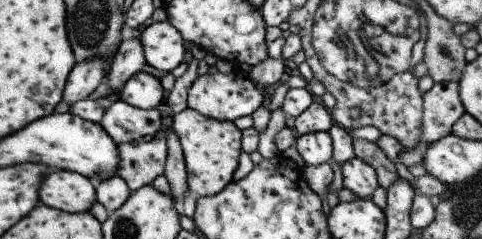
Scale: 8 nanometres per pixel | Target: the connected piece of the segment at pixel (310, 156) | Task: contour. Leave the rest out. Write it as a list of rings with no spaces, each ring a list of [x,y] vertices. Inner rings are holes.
[[[328,131],[300,135],[295,140],[295,146],[305,165],[326,163],[331,157],[331,138]]]

